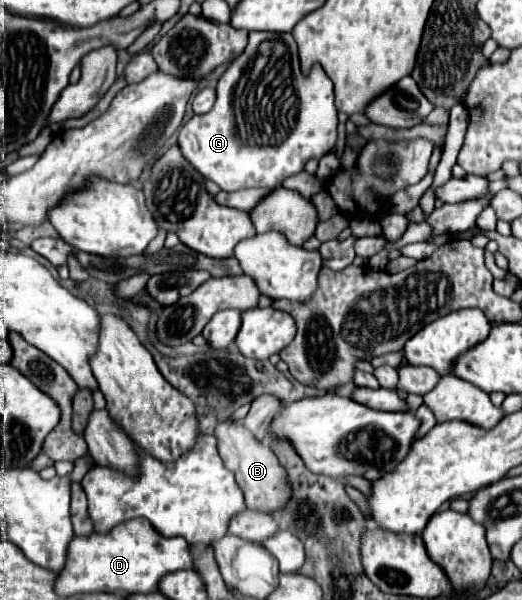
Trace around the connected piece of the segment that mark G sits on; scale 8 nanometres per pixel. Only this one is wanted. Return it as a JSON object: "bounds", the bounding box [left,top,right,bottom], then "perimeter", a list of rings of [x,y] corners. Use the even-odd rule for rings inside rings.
{"bounds":[179,31,337,191],"perimeter":[[[251,31],[249,33],[249,43],[245,47],[245,51],[235,57],[235,61],[227,67],[227,71],[223,73],[223,77],[217,83],[217,101],[213,105],[213,109],[205,115],[193,115],[179,131],[179,147],[183,151],[183,157],[205,177],[215,181],[223,191],[239,191],[239,189],[249,189],[249,187],[279,187],[287,177],[301,173],[305,163],[309,159],[321,159],[325,153],[329,153],[337,141],[337,109],[333,103],[333,83],[331,79],[325,75],[325,71],[315,65],[311,69],[311,75],[305,77],[301,73],[299,67],[299,55],[297,55],[297,43],[293,39],[291,33],[265,33],[265,31]]]}

